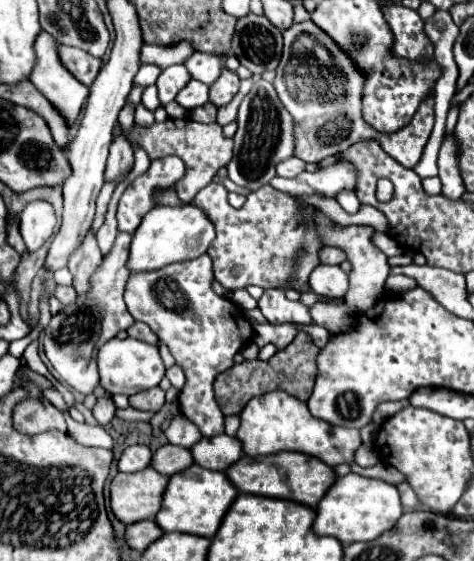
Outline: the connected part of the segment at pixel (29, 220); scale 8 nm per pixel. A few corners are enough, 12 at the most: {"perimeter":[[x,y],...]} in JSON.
{"perimeter":[[49,201],[27,203],[21,235],[37,251],[53,235],[55,209]]}

